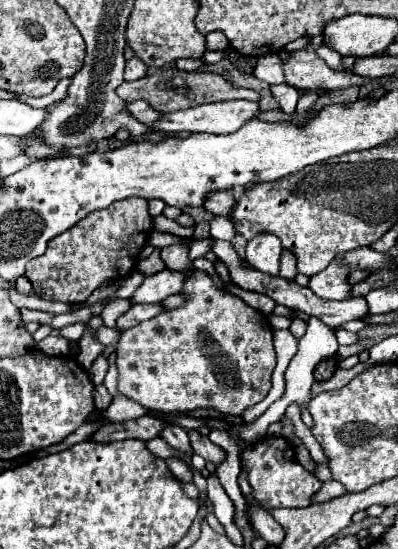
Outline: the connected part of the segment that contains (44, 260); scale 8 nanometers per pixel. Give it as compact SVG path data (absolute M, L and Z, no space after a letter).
M141 198L119 200L117 204L111 204L109 208L101 210L101 212L91 212L89 216L85 216L85 220L77 222L77 226L69 228L69 232L63 232L61 236L53 238L47 244L45 254L27 264L25 276L31 280L33 292L43 300L85 302L93 294L93 290L97 290L105 282L123 280L137 268L139 252L147 244L151 232L153 232L153 218L147 212L147 200L141 200Z

